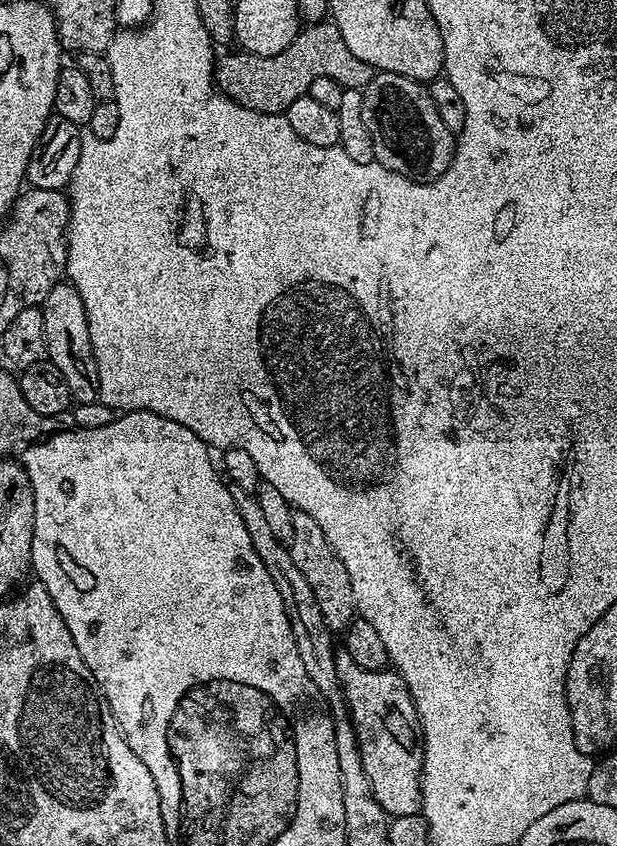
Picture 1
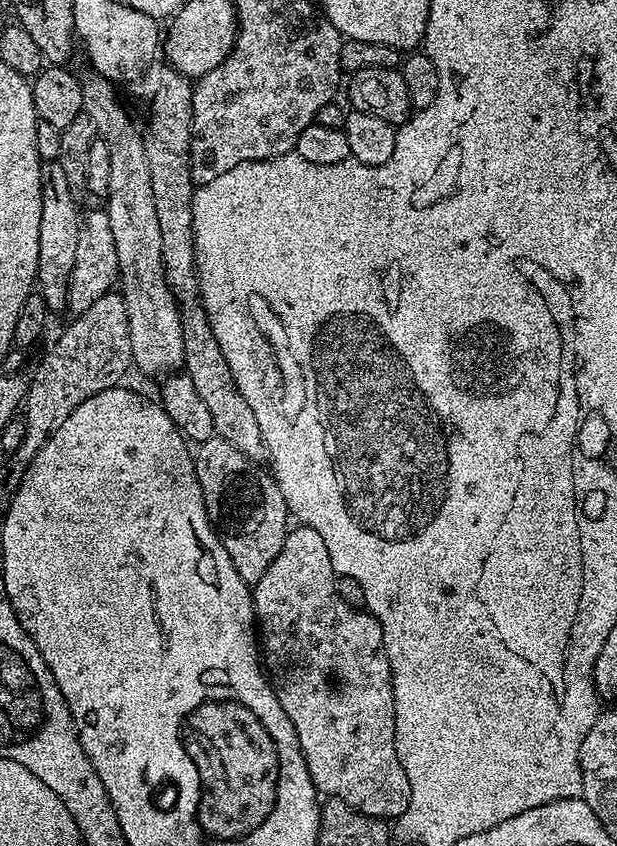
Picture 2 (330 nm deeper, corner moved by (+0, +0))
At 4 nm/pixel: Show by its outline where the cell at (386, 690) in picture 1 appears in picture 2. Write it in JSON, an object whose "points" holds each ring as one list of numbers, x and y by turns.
{"points":[[303,526,296,527,289,531,286,542,282,542,282,550,278,554,278,558,274,558,274,562,270,562,266,574,262,574,262,578,252,588,252,604,256,607,258,636,262,641,262,667,272,682,272,689,278,702,282,702,282,710,286,710,286,718,290,718,290,722,294,722,294,734,298,734,298,742,302,746,302,754,306,758,306,770,310,770,310,778,314,782,317,793,333,800,346,802,346,806,350,806,355,812,375,816,376,819,385,822,392,822,404,813,410,802,410,782,406,778,406,770,402,770,402,762,398,762,394,686,392,685,390,662,384,649,382,626,378,622,378,618,374,618,371,612,352,608,346,602,342,602,336,589,337,575,332,569,326,542,322,542,318,530]]}

